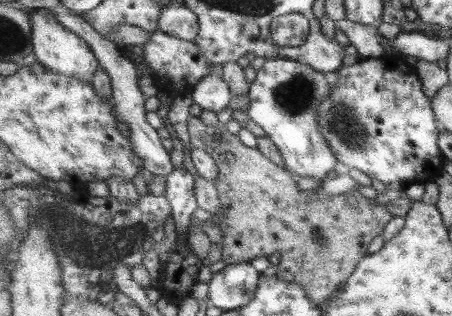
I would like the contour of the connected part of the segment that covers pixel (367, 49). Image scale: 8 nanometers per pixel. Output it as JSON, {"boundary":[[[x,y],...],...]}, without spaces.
{"boundary":[[[344,19],[335,21],[335,28],[343,30],[347,34],[360,58],[379,58],[385,55],[383,46],[379,42],[381,36],[379,30],[377,30],[377,25],[360,24]]]}

